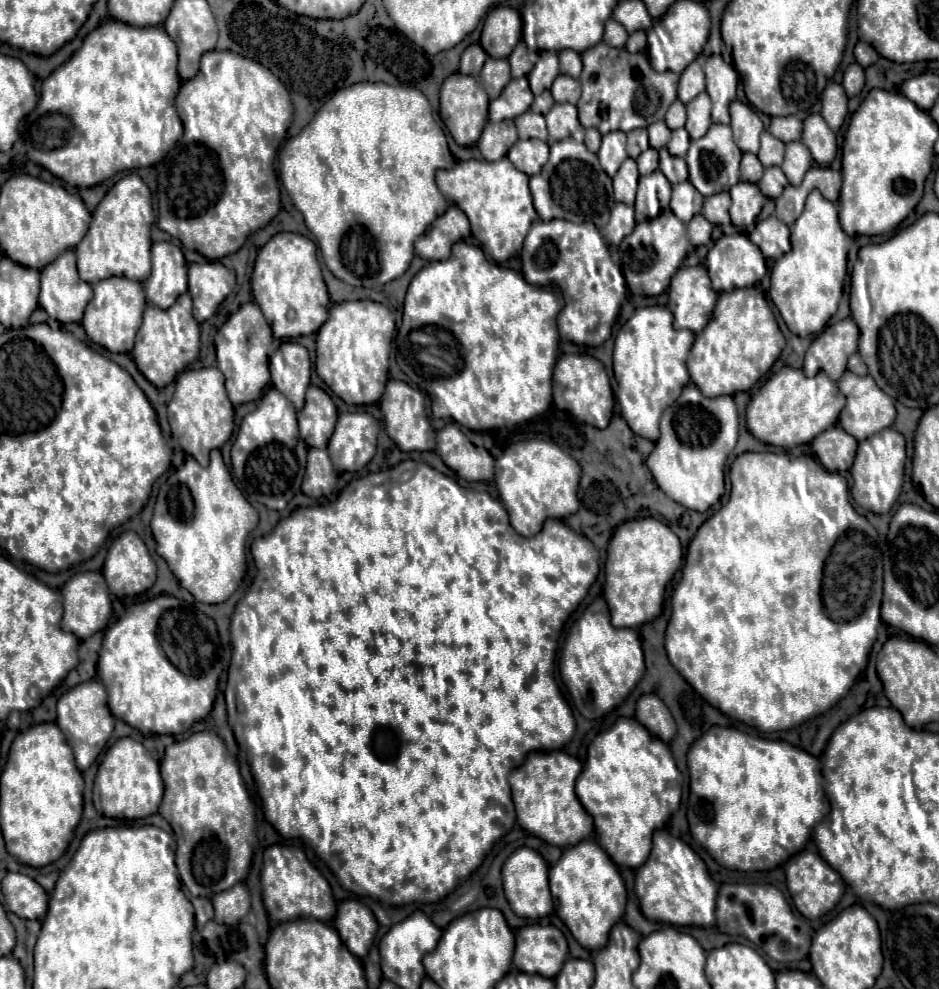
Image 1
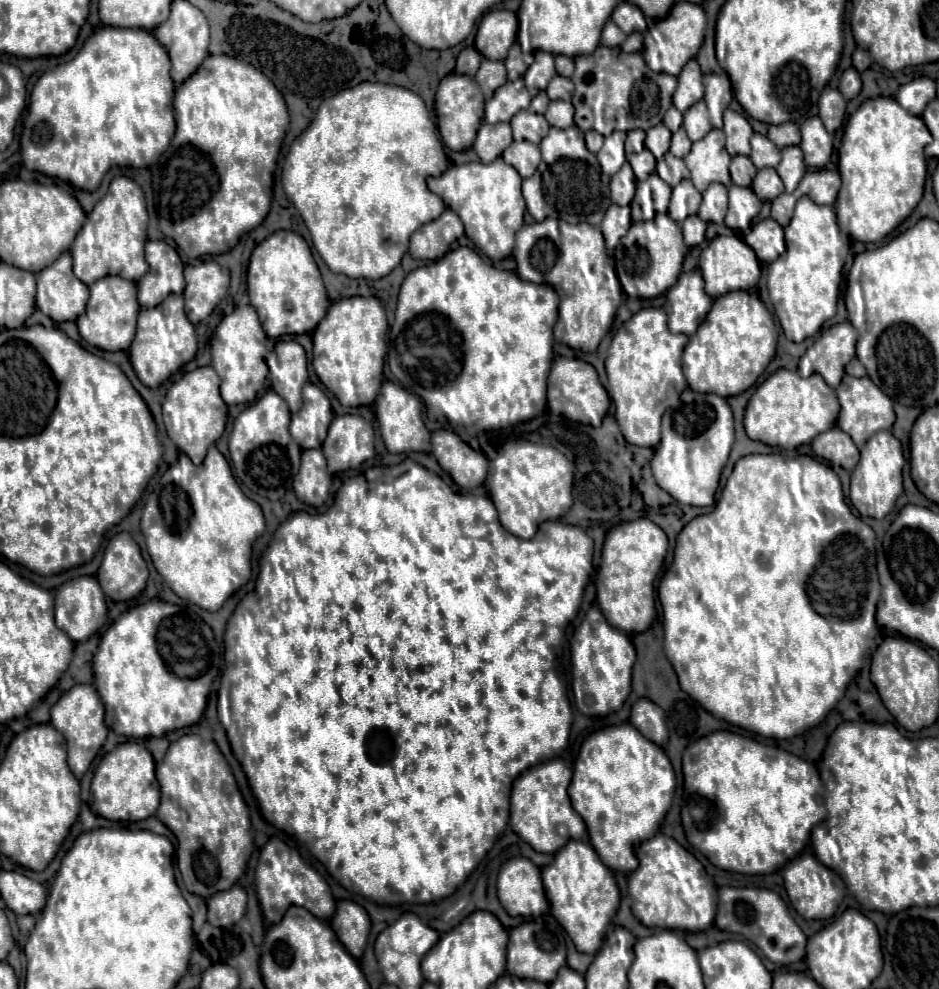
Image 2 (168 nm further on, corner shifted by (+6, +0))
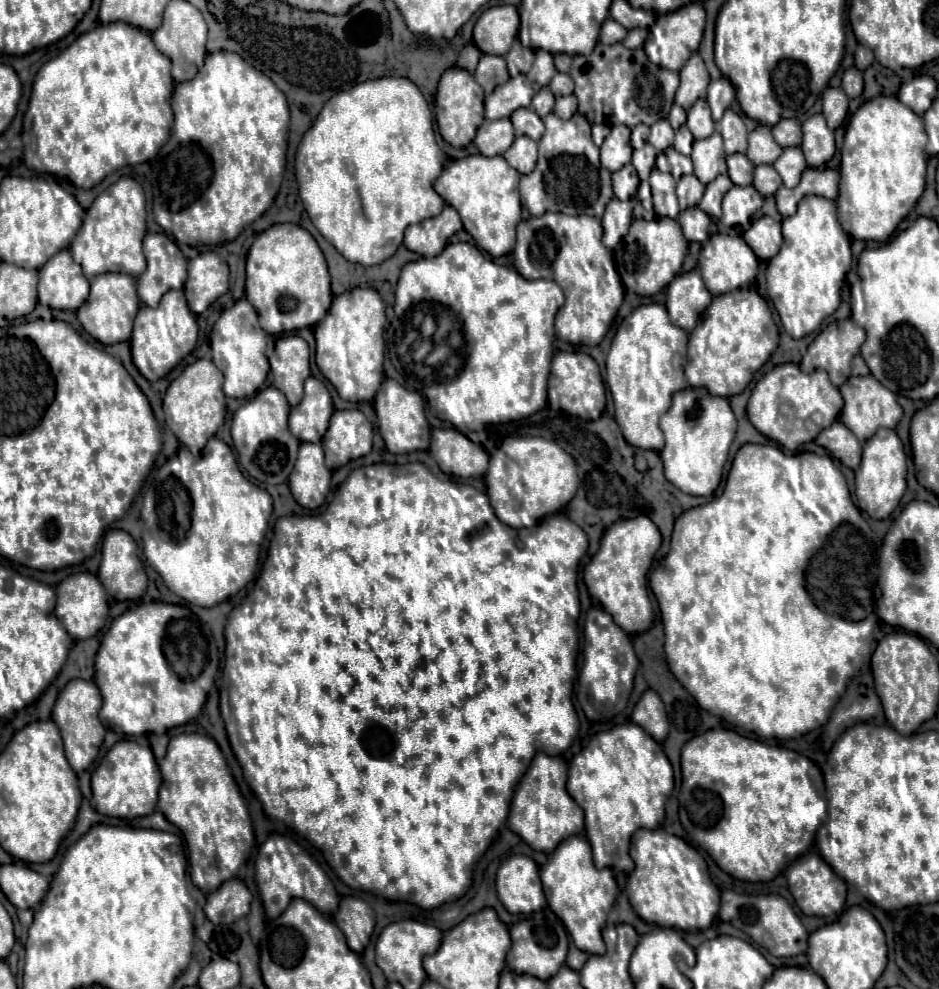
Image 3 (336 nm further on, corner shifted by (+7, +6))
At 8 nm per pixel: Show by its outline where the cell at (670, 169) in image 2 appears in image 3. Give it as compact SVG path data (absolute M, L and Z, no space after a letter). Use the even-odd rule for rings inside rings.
M669 147L657 157L655 166L662 172L670 173L675 179L679 179L685 173L693 173L691 159L687 155L677 153L673 147Z

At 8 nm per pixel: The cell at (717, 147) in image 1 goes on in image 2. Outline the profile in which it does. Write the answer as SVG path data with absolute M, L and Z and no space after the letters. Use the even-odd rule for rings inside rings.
M712 129L704 139L692 145L688 157L684 157L686 167L690 169L690 177L694 187L702 193L710 183L730 185L730 155L724 147L724 133L720 129Z

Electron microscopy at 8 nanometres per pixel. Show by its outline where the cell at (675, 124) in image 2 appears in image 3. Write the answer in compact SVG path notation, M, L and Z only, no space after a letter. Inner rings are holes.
M673 105L673 109L671 109L671 113L669 113L669 123L673 125L673 129L677 131L683 123L685 123L685 119L687 119L687 115L685 115L685 109L681 109L679 105Z

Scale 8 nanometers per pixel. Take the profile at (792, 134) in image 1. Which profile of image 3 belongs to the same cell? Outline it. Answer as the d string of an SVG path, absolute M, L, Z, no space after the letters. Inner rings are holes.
M797 119L779 121L777 125L771 127L771 133L773 133L775 141L777 141L781 147L801 145L801 125L799 125Z

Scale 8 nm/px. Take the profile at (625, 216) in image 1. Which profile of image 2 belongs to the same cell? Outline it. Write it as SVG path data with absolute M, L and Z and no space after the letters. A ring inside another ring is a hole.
M612 205L602 223L600 223L600 231L604 235L604 241L606 241L606 247L608 251L614 251L614 247L620 243L620 239L626 235L626 231L630 229L632 225L632 219L630 219L630 207L618 207L618 205Z

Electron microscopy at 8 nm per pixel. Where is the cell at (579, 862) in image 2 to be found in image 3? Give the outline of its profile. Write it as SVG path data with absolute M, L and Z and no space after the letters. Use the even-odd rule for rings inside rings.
M567 837L541 867L541 881L553 913L565 923L577 949L585 953L605 953L601 929L605 927L607 913L617 897L617 883L609 869L597 869L593 865L589 841L585 837Z

